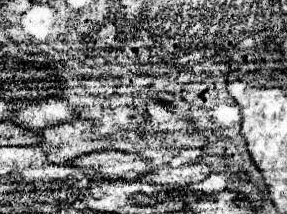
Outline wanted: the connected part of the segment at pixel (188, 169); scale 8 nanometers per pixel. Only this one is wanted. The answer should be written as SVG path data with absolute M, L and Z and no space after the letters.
M196 163L196 165L180 165L180 167L170 167L170 165L160 165L152 175L146 175L144 181L154 181L156 185L162 185L164 189L170 187L184 187L184 185L194 185L204 181L214 169L206 163Z

